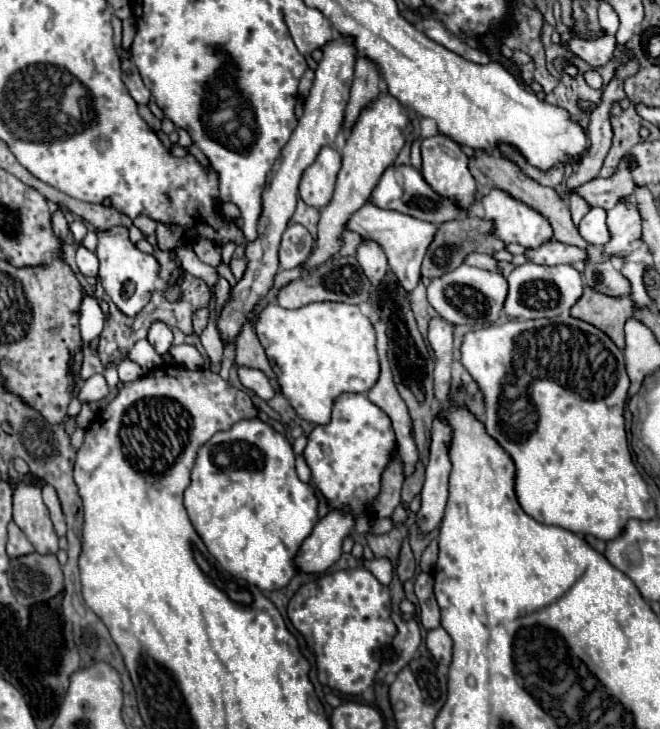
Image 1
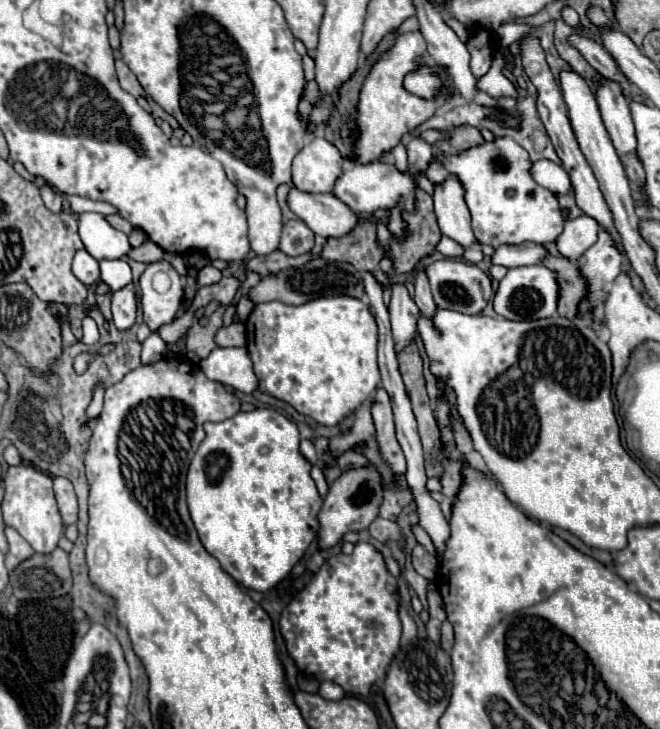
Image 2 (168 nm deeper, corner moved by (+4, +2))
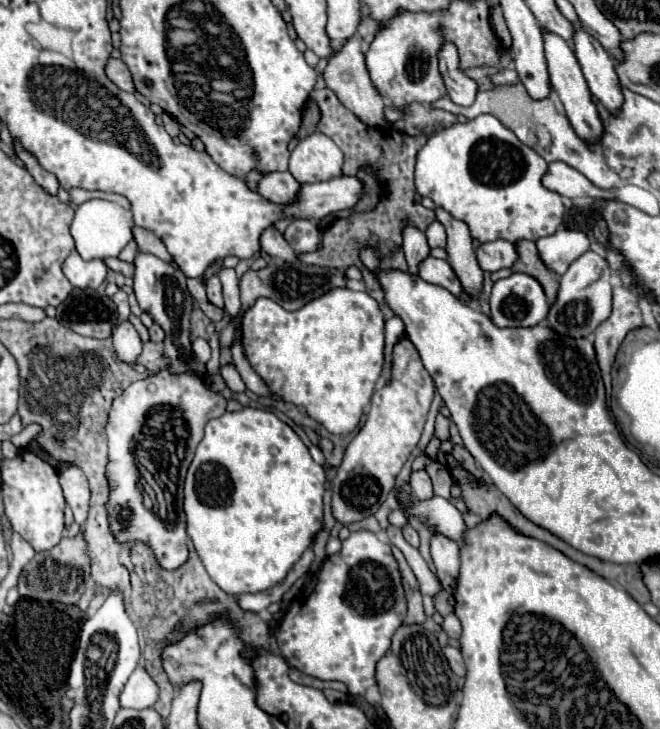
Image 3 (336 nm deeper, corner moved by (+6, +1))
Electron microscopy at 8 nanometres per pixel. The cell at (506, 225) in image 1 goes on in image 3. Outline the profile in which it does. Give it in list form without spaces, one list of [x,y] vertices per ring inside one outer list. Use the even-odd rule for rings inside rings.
[[[478,115],[472,121],[454,123],[428,137],[426,145],[416,155],[414,185],[420,197],[430,197],[436,207],[446,209],[454,219],[460,219],[468,225],[470,235],[480,243],[504,239],[510,243],[522,239],[540,239],[552,235],[560,225],[566,213],[562,197],[554,191],[548,191],[542,185],[542,177],[548,171],[548,163],[528,145],[504,127],[494,115]]]

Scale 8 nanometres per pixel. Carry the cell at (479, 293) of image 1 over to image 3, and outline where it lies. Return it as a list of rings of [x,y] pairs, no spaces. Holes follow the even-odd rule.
[[[428,255],[428,259],[420,261],[420,267],[418,267],[418,275],[428,281],[428,283],[434,283],[434,285],[440,285],[444,289],[448,289],[452,295],[468,301],[462,293],[462,285],[460,281],[456,279],[452,267],[444,261],[444,259],[436,259],[432,255]]]

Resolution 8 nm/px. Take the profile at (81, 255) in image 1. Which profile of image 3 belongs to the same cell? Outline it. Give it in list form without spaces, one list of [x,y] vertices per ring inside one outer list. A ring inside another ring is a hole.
[[[72,251],[62,265],[62,271],[74,287],[78,287],[78,289],[88,289],[88,287],[98,289],[106,279],[108,267],[100,259],[84,261],[78,255],[78,251]]]

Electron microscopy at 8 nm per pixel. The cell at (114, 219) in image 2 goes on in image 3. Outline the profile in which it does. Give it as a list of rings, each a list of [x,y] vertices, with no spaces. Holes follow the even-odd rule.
[[[134,227],[134,239],[138,241],[138,249],[140,251],[146,251],[146,253],[152,253],[156,257],[160,257],[162,261],[170,263],[172,257],[168,255],[164,243],[160,243],[160,239],[156,239],[156,235],[152,235],[152,231],[144,231],[140,227]]]

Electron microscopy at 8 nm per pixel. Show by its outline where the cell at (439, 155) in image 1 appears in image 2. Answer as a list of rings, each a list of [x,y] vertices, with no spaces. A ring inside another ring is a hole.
[[[450,174],[446,182],[438,182],[438,186],[434,186],[434,210],[444,236],[456,240],[464,248],[474,244],[476,238],[470,226],[470,212],[462,198],[462,184],[454,174]]]

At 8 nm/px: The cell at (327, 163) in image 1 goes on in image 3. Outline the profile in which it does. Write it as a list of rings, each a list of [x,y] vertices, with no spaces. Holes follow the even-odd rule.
[[[320,131],[304,137],[290,155],[290,173],[298,183],[316,183],[338,177],[342,171],[340,147]]]

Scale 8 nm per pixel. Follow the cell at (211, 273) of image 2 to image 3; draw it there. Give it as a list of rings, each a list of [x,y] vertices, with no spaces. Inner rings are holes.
[[[214,275],[214,277],[210,277],[208,281],[206,281],[206,295],[208,295],[208,301],[212,303],[212,305],[216,305],[216,307],[224,307],[224,301],[222,301],[222,285],[220,285],[220,279],[218,279],[218,275]]]

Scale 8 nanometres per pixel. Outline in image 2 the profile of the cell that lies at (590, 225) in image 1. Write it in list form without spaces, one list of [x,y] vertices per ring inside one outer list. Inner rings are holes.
[[[582,214],[576,220],[566,220],[564,232],[558,236],[558,250],[568,260],[576,262],[594,242],[598,236],[598,222],[594,218]]]

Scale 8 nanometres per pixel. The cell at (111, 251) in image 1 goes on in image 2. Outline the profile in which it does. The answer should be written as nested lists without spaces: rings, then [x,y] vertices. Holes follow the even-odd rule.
[[[128,284],[112,292],[112,316],[120,330],[128,330],[136,320],[136,284]]]

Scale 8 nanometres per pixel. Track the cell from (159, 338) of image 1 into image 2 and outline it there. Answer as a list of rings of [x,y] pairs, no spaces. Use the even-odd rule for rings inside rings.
[[[160,260],[148,264],[138,284],[142,290],[144,322],[152,332],[158,332],[158,328],[170,324],[180,310],[184,296],[182,278],[170,262]]]

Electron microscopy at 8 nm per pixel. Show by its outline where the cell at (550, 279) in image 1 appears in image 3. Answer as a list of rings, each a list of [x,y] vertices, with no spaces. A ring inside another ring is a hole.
[[[512,273],[492,287],[490,311],[498,327],[534,327],[548,315],[544,289],[536,279],[524,273]]]

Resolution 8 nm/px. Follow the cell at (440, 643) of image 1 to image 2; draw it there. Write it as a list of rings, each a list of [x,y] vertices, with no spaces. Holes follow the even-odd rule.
[[[444,622],[442,628],[440,628],[440,648],[448,654],[452,650],[452,644],[454,644],[454,630],[452,630],[452,624],[450,622]]]

